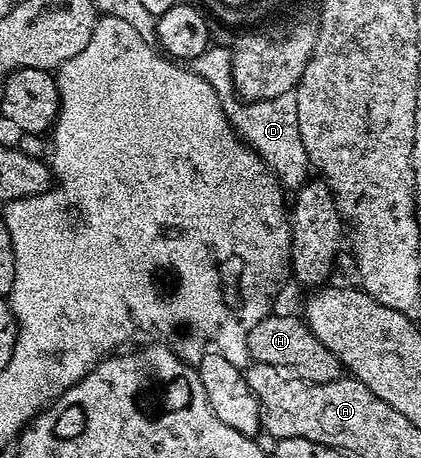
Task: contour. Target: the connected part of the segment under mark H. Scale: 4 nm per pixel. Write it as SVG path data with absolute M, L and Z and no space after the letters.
M267 315L254 329L248 331L248 358L252 363L265 363L277 367L289 376L305 379L307 383L329 383L341 378L342 368L338 357L314 337L303 318L292 315Z

